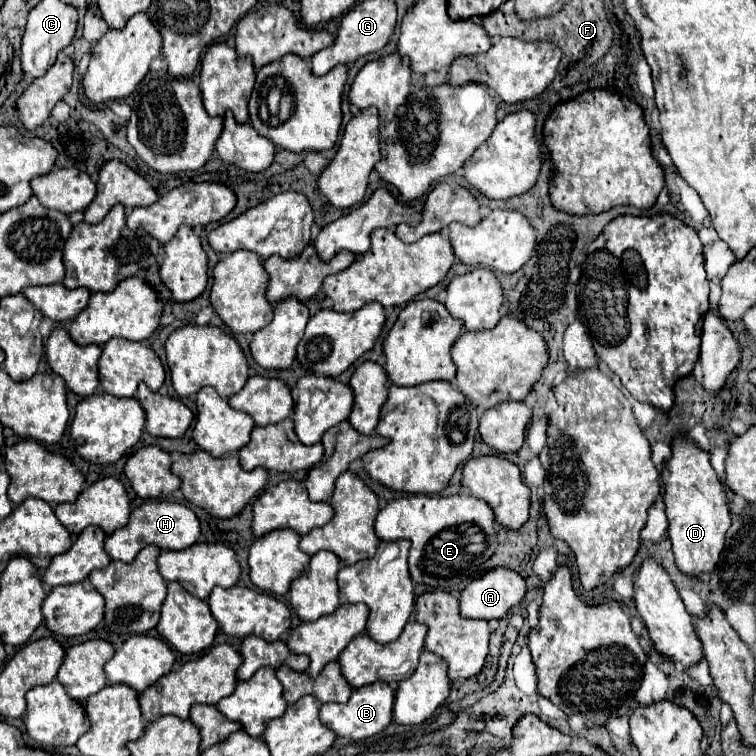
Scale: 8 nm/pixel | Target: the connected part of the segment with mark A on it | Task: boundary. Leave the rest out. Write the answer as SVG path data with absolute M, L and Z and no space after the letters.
M494 568L474 578L460 592L460 612L466 618L502 618L512 606L524 598L524 578L514 570Z

